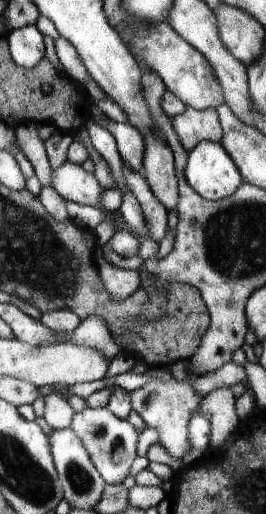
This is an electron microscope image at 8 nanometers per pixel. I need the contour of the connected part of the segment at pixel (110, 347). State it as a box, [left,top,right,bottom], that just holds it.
[62,315,118,363]

